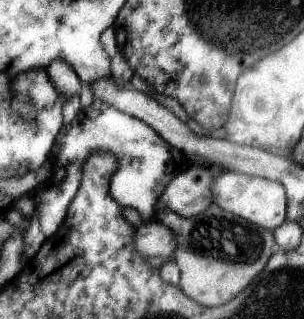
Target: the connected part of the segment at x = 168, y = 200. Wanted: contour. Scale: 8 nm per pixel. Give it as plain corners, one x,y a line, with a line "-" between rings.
188,166
160,195
158,203
183,216
194,216
213,203
212,172
204,166

